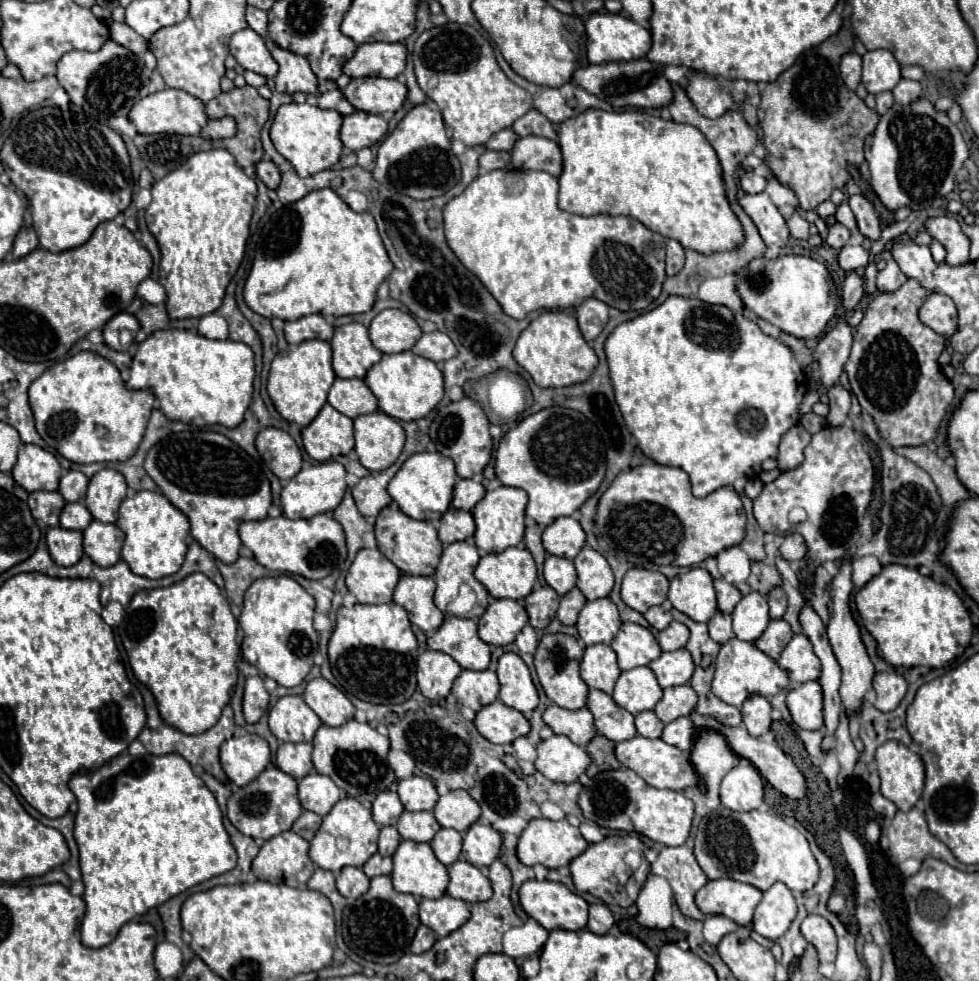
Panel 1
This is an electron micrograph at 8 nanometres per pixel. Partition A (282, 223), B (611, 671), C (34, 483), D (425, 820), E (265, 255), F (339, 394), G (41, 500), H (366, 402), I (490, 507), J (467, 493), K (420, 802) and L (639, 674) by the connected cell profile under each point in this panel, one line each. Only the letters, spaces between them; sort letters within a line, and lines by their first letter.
A E
B
C
D
F H
G
I
J
K
L

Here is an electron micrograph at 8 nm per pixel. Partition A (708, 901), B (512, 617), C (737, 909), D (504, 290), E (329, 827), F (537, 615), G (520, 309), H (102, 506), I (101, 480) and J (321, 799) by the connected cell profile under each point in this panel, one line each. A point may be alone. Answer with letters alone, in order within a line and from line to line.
A C
B
D G
E
F
H I
J

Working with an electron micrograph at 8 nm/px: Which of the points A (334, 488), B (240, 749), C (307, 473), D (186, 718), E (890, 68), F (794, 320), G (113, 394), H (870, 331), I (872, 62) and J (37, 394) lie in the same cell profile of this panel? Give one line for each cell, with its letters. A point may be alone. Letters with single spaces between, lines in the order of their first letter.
A C
B
D
E I
F
G J
H

